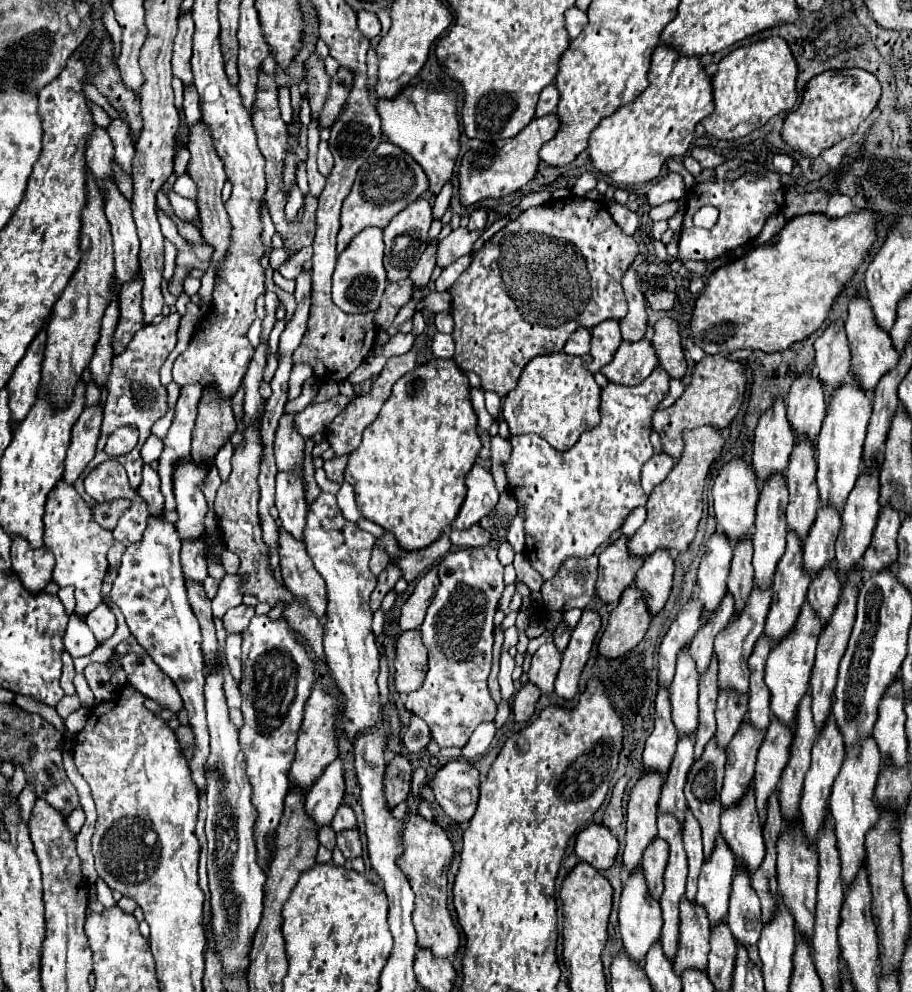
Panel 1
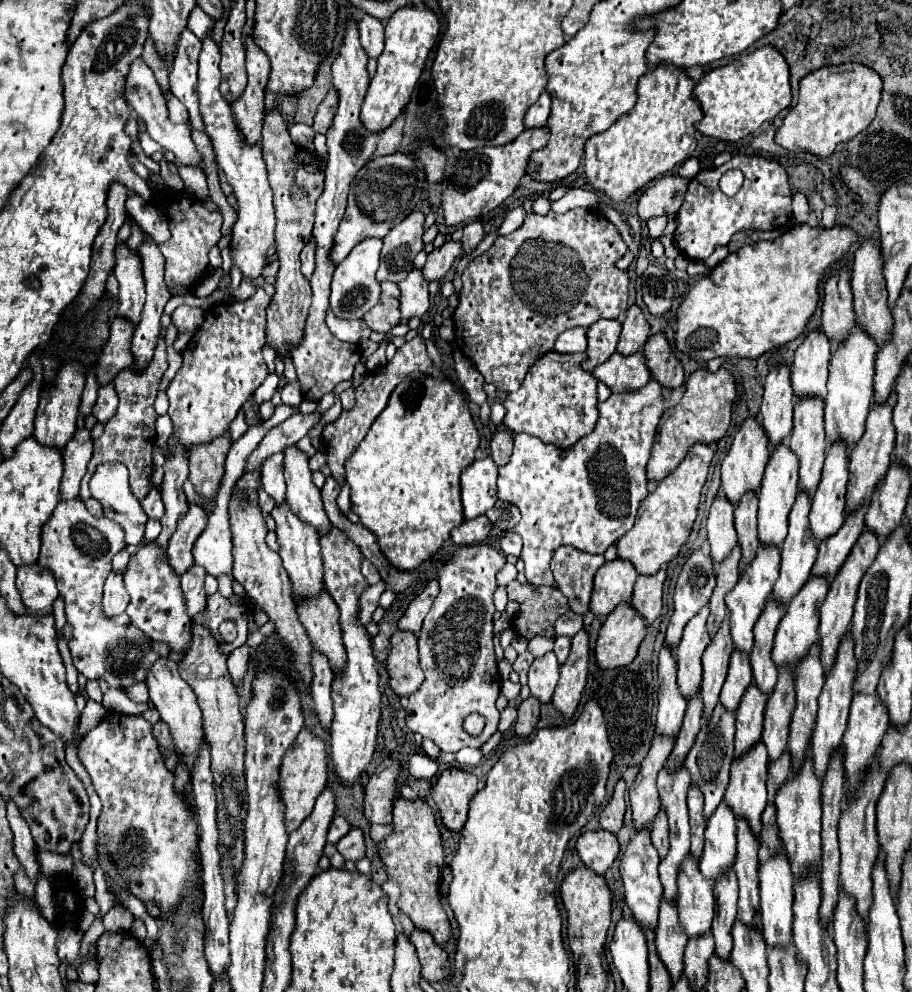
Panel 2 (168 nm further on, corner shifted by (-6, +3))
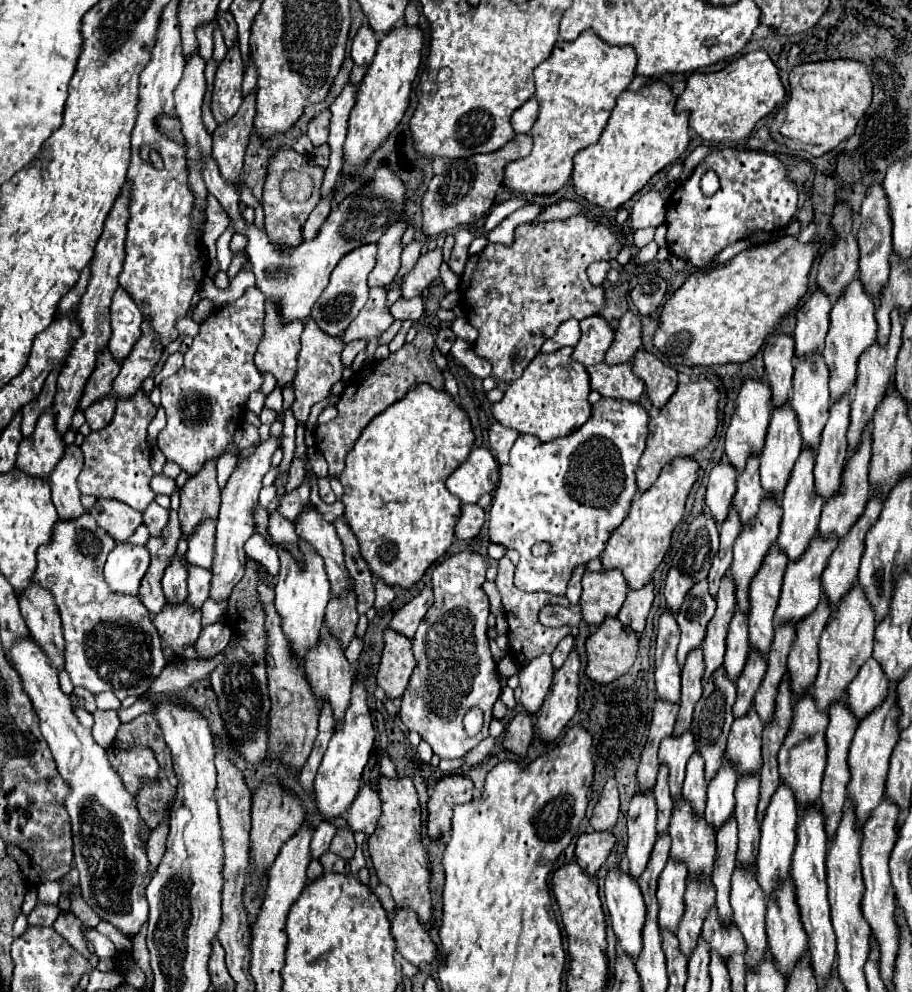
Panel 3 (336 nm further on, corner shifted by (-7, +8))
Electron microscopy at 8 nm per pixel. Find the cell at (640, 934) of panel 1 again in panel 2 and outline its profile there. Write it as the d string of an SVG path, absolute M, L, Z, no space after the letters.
M649 830L633 832L627 852L621 860L621 878L623 878L623 886L625 886L625 902L643 932L655 930L657 922L659 922L659 904L663 898L663 886L659 884L657 866L659 866L659 856L651 844Z

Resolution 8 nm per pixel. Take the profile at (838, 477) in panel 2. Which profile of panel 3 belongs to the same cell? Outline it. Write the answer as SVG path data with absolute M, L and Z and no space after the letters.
M844 393L830 407L830 417L822 431L820 445L816 449L816 465L814 465L816 491L824 499L832 497L840 487L842 467L848 455L848 441L844 439L848 423L850 423L850 395Z

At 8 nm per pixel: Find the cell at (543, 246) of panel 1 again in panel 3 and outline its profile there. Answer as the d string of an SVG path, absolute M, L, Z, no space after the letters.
M576 215L562 221L524 223L516 227L516 241L512 247L492 243L482 253L468 259L458 293L464 311L468 313L468 321L480 333L478 341L474 343L474 351L492 363L492 373L496 377L504 381L518 379L524 373L526 365L538 355L542 343L556 333L564 319L584 319L596 315L604 307L604 289L590 285L586 267L594 261L614 259L620 247L622 245L612 229L594 223L584 215Z

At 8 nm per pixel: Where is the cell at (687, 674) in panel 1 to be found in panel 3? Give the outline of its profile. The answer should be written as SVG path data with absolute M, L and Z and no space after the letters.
M702 579L700 583L694 583L688 595L684 597L680 611L676 613L676 621L682 631L680 645L678 645L678 663L680 665L684 665L688 651L702 643L706 635L706 625L712 619L714 611L716 611L716 601L708 593L708 581Z

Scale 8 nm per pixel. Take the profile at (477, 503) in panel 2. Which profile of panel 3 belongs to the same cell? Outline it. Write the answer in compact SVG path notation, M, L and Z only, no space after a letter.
M476 447L470 451L464 465L460 465L446 481L450 493L462 503L476 503L484 493L492 493L498 485L498 463L494 455Z

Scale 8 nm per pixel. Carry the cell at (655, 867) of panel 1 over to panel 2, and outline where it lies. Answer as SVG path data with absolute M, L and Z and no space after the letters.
M661 808L661 812L657 814L657 818L653 820L653 824L651 824L649 830L651 830L653 846L655 846L655 850L659 852L659 858L667 856L667 852L669 852L669 828L667 828L667 816L665 816L663 808Z

